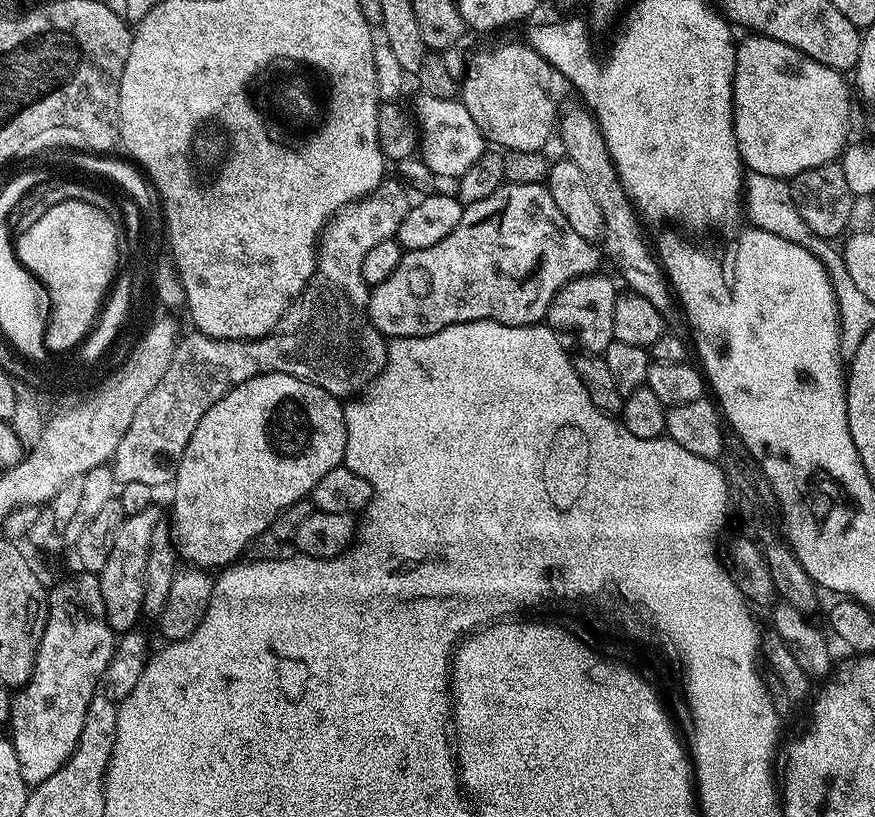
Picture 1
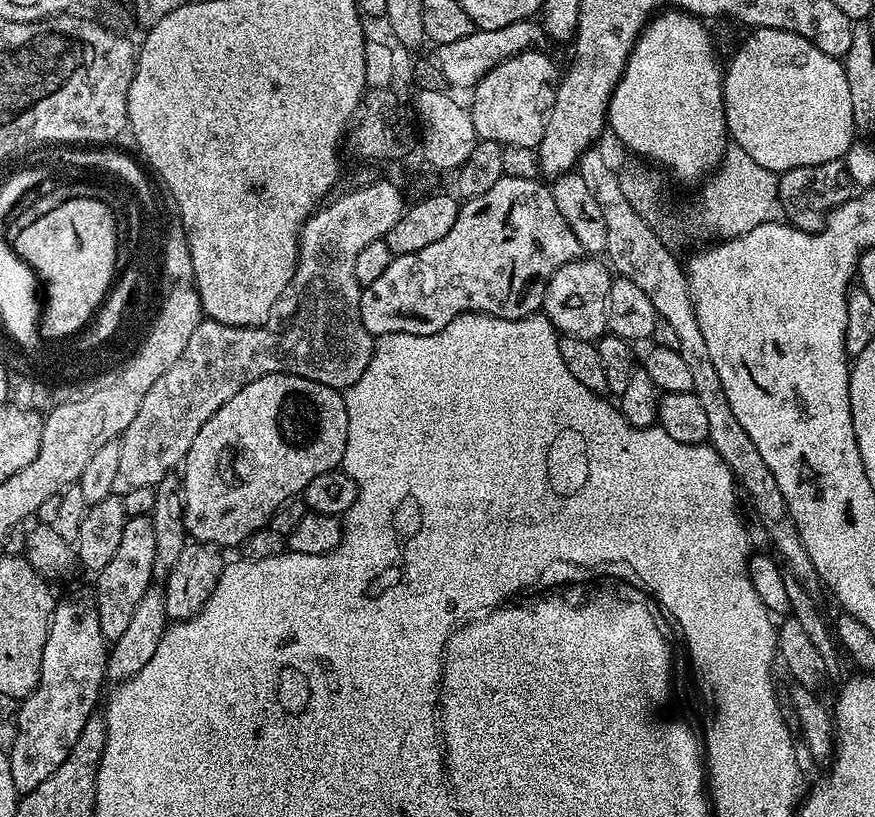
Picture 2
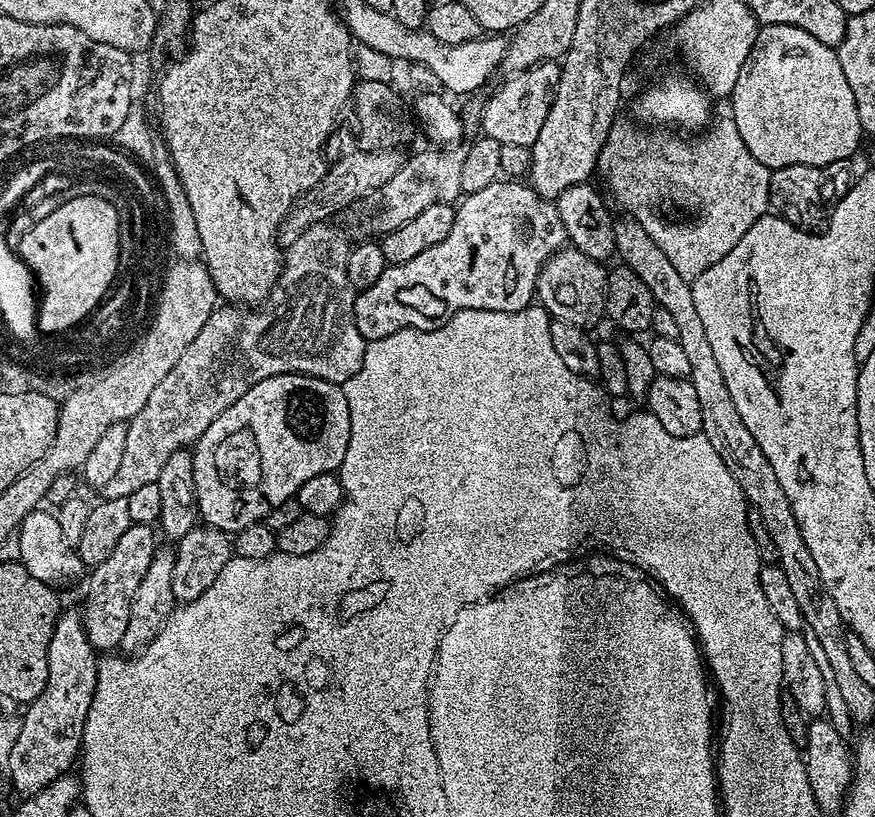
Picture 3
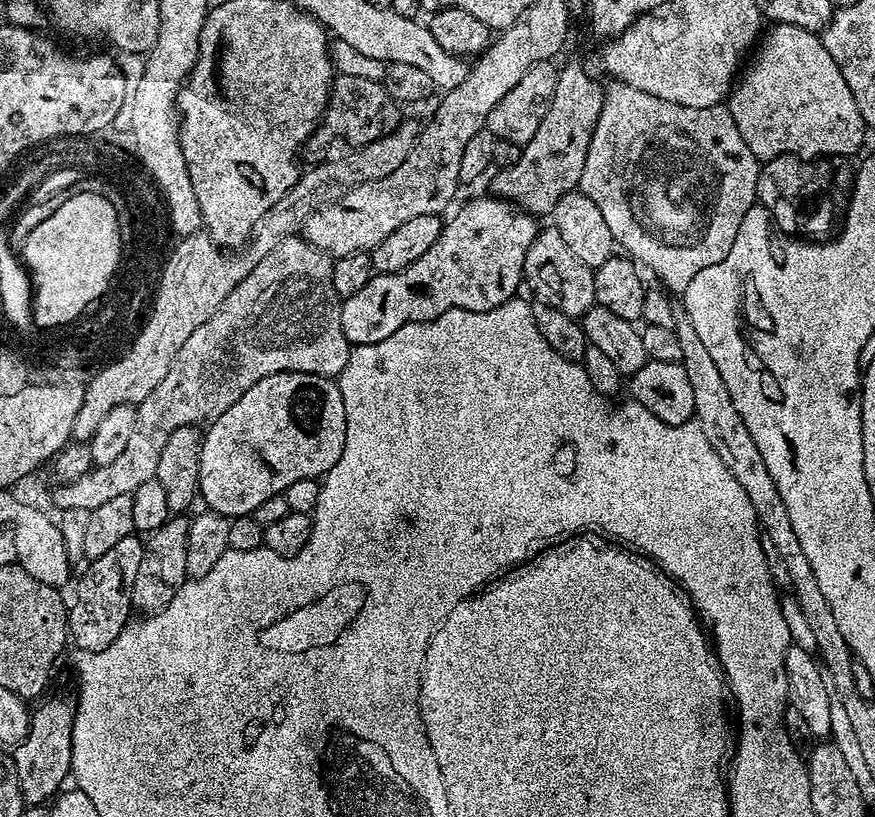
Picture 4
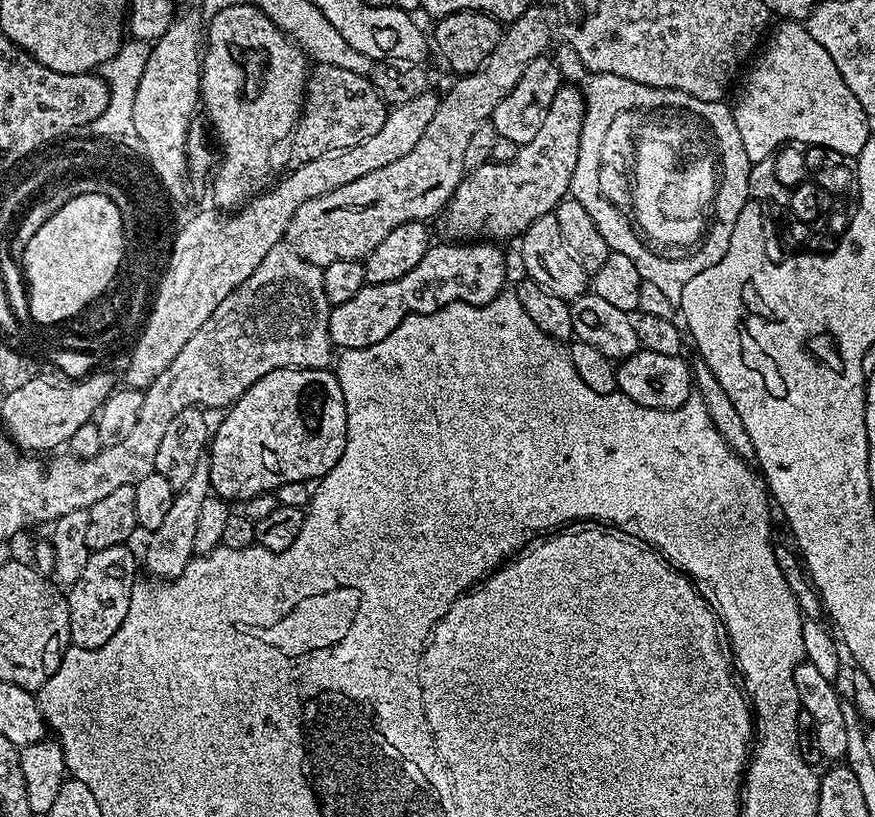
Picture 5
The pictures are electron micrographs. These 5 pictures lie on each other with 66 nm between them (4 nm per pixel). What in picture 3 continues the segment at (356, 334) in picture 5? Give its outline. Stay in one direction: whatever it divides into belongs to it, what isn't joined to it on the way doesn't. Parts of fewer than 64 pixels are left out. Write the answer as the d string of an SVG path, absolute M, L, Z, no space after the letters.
M497 178L490 186L467 193L455 209L454 226L450 226L450 234L446 234L438 246L422 250L422 254L410 258L410 262L385 268L382 278L378 278L374 286L356 293L354 318L365 341L381 340L407 328L429 332L440 328L455 312L462 310L517 312L533 303L540 267L566 244L562 218L558 218L555 203L543 200L527 182Z

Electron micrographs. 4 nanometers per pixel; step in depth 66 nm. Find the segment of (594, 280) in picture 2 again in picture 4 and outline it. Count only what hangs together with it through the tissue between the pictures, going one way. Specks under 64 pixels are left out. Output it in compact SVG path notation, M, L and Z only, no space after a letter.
M554 226L548 228L541 227L537 231L534 242L530 246L530 250L526 252L526 262L524 263L524 280L537 292L539 299L550 305L552 308L562 310L562 314L573 318L583 317L586 310L590 310L596 303L596 295L594 294L594 271L586 266L586 262L581 262L573 252L566 246L566 241L562 238L562 234L558 234L558 230Z

